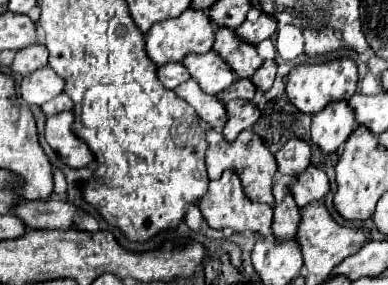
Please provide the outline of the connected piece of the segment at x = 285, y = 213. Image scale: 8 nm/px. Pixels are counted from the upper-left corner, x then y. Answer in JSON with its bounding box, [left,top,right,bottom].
[273,177,299,243]

